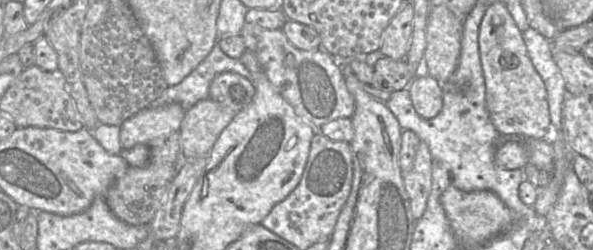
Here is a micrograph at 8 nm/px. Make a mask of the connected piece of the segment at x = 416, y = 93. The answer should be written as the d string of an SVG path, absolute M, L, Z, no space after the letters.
M429 75L416 76L408 86L412 104L422 118L432 119L443 107L443 85Z

